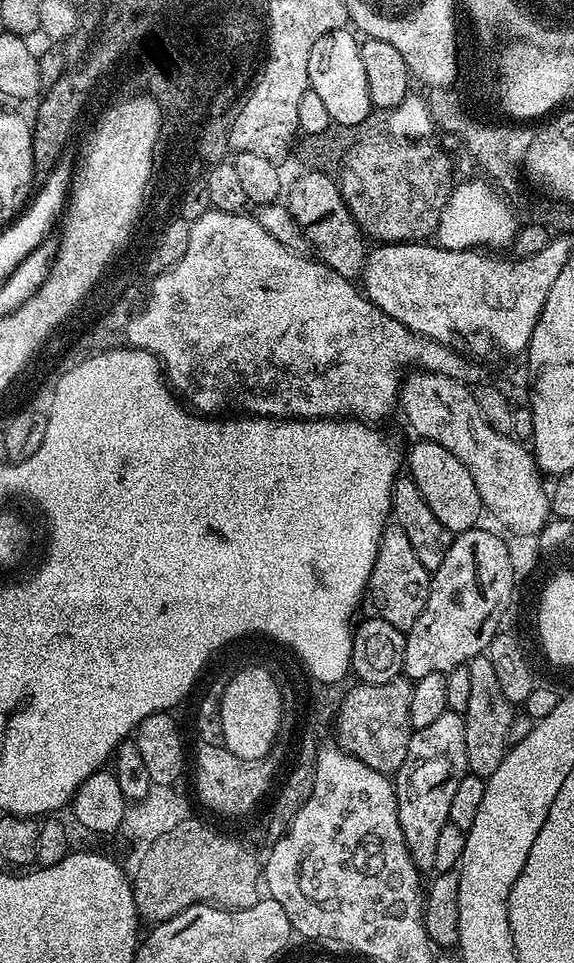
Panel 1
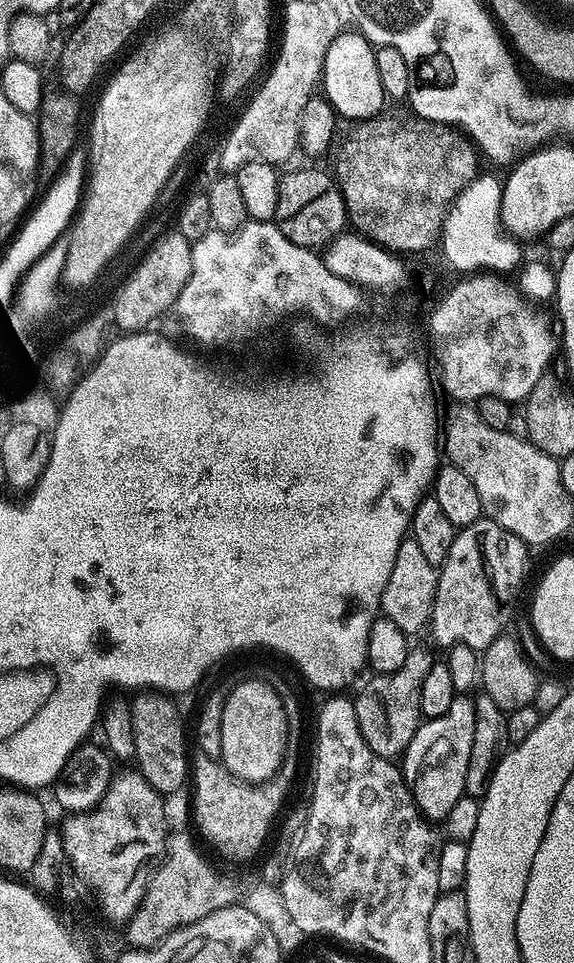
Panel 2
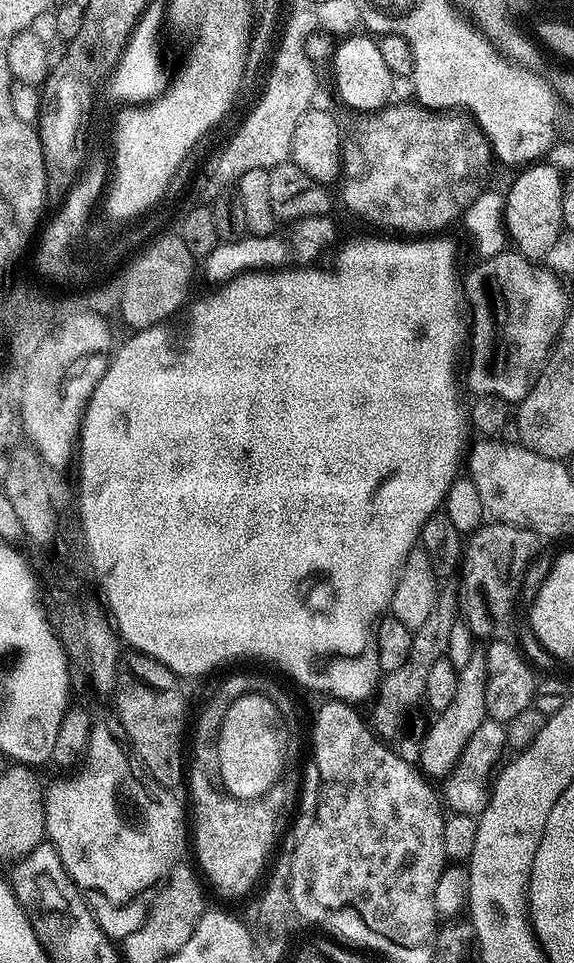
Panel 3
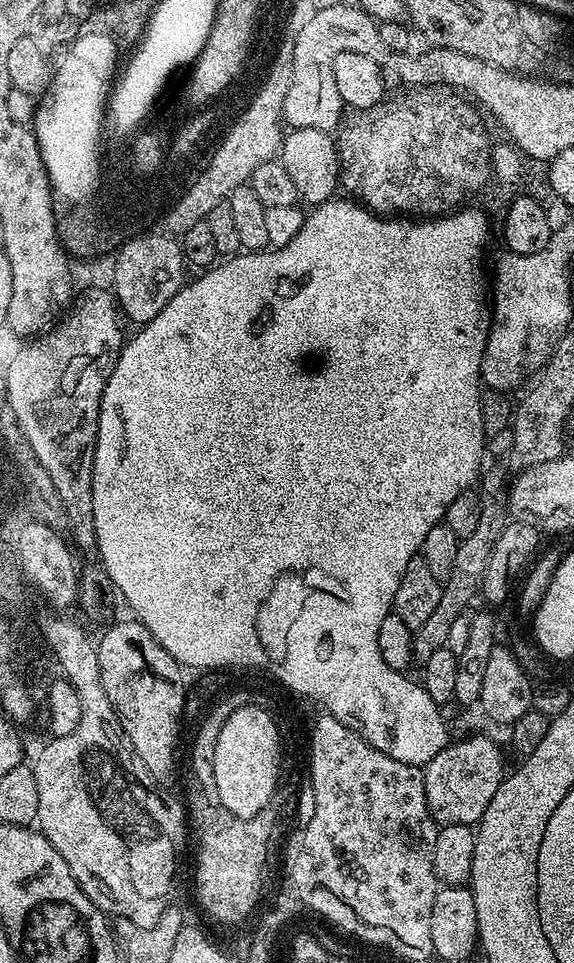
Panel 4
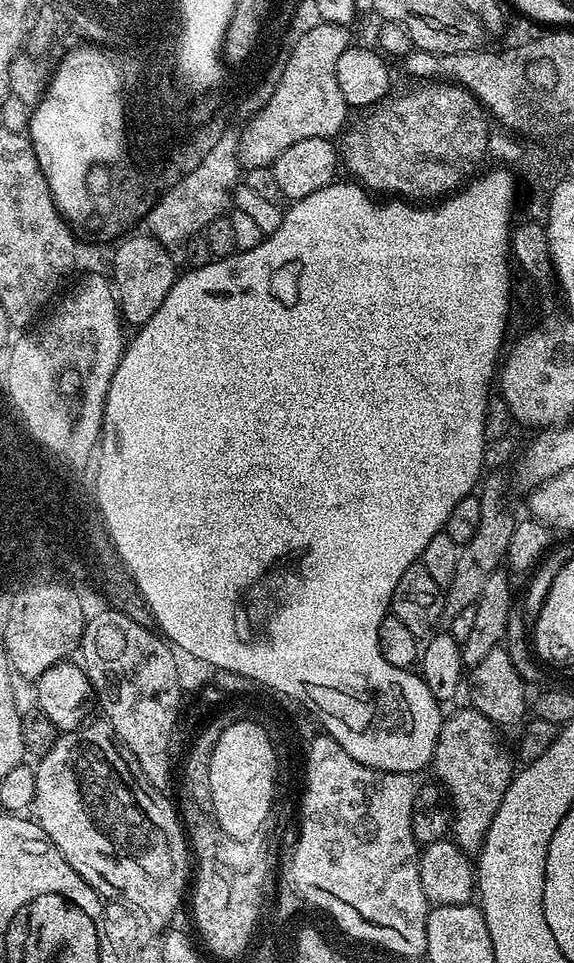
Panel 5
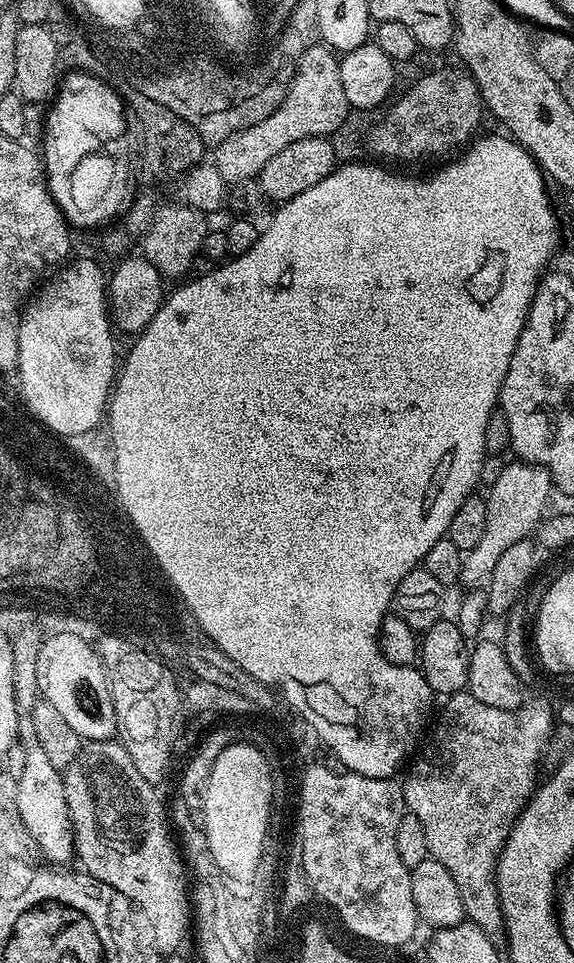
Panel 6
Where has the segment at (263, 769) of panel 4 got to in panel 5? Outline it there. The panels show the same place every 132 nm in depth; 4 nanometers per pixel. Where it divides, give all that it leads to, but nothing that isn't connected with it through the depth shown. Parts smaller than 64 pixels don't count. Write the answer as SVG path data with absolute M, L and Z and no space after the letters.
M235 724L228 728L228 732L224 732L224 740L219 740L215 758L210 758L208 789L212 795L212 812L216 815L216 820L224 820L224 828L228 828L228 832L235 836L248 836L248 832L252 832L252 828L264 820L264 812L268 812L268 796L272 796L272 748L268 748L268 740L264 740L264 732L260 732L260 728L255 728L253 724Z

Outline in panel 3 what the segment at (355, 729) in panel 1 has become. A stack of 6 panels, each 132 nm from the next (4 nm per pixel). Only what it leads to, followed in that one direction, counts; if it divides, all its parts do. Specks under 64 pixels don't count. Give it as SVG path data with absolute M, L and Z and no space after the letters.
M441 591L434 610L430 610L430 615L426 617L426 622L422 622L422 626L418 626L412 633L410 655L407 656L406 662L402 662L398 670L387 673L379 681L374 699L371 701L371 704L373 703L372 716L370 715L370 724L377 736L389 738L388 736L396 736L403 730L404 723L407 722L408 715L412 712L412 707L416 703L419 705L424 699L426 677L434 667L434 662L445 659L448 655L450 629L456 623L458 623L457 593Z

